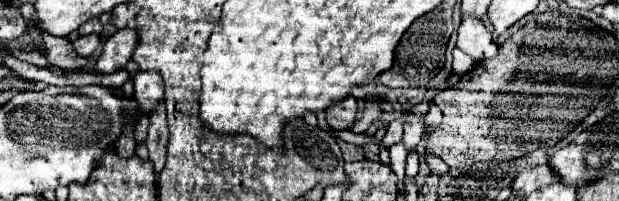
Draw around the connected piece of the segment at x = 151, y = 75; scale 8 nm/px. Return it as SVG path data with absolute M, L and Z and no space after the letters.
M138 71L134 77L134 97L144 109L144 113L150 113L160 101L164 101L164 81L158 71Z

